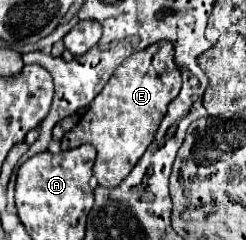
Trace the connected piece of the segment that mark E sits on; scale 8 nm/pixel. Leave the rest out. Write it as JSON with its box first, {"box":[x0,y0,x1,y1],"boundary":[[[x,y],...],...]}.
{"box":[62,42,182,186],"boundary":[[[156,42],[126,58],[102,92],[92,100],[80,122],[64,134],[62,150],[70,150],[86,142],[96,148],[98,158],[94,163],[93,175],[98,186],[118,186],[154,140],[168,104],[178,96],[182,86],[182,76],[174,64],[172,52],[174,48],[170,42]]]}

